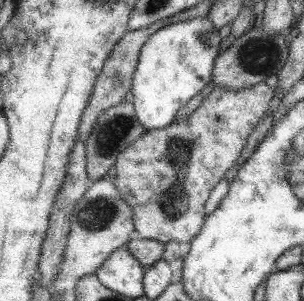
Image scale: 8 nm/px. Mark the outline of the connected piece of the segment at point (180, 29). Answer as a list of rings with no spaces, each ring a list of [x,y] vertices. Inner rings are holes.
[[[206,16],[165,25],[143,44],[132,76],[132,105],[136,120],[145,129],[161,129],[188,100],[211,80],[220,38],[219,29]]]

